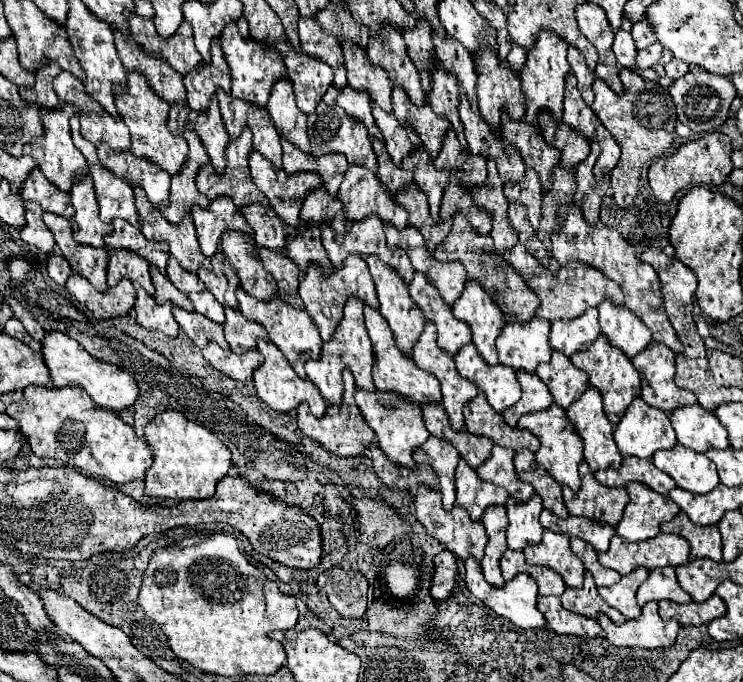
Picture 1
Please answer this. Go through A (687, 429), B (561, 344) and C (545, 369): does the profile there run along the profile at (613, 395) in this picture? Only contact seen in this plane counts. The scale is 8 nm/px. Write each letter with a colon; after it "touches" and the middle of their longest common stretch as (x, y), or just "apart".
A: apart
B: touches (587, 349)
C: touches (580, 370)

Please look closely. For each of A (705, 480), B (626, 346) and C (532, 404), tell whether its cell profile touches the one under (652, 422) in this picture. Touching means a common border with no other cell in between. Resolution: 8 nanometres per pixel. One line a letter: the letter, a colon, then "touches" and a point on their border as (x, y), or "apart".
A: touches (662, 449)
B: apart
C: apart

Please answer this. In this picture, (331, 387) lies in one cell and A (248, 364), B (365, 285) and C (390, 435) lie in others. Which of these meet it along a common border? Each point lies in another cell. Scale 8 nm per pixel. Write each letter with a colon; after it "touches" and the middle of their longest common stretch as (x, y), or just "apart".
A: apart
B: touches (342, 315)
C: touches (365, 391)

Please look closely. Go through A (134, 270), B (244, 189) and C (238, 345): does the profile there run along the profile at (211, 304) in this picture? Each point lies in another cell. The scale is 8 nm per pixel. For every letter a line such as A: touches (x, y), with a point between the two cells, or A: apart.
A: apart
B: apart
C: touches (224, 316)

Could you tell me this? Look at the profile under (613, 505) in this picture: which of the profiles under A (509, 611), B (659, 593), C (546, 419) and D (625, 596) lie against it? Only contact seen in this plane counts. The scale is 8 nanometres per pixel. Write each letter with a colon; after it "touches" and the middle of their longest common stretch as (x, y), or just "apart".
A: apart
B: apart
C: touches (580, 480)
D: apart

